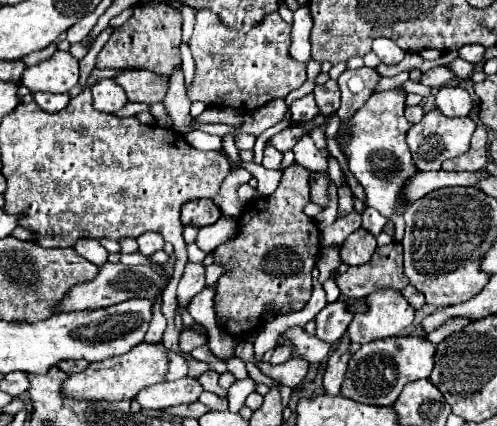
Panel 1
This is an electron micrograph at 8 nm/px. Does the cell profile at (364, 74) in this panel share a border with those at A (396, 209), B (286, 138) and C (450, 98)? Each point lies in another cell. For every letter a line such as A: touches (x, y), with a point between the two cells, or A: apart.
A: touches (353, 116)
B: apart
C: apart

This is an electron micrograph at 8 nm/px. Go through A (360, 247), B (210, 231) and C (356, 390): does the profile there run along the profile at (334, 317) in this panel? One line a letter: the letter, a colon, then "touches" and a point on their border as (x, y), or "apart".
A: apart
B: apart
C: apart

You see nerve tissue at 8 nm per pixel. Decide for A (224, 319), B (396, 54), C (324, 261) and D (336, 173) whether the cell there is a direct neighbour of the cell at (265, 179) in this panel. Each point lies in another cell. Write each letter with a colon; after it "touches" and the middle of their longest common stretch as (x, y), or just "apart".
A: touches (274, 189)
B: apart
C: apart
D: apart

